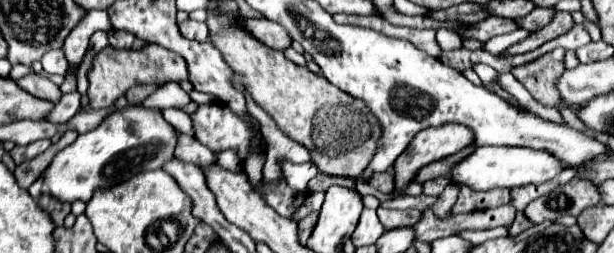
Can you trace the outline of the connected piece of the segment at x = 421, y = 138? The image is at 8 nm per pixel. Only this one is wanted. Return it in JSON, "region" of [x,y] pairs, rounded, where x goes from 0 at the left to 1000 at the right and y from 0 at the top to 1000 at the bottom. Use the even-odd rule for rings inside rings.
{"region":[[[713,494],[713,510],[691,510],[668,557],[668,589],[642,636],[645,739],[661,739],[674,684],[707,628],[746,605],[752,581],[772,565],[772,534],[756,494]]]}

